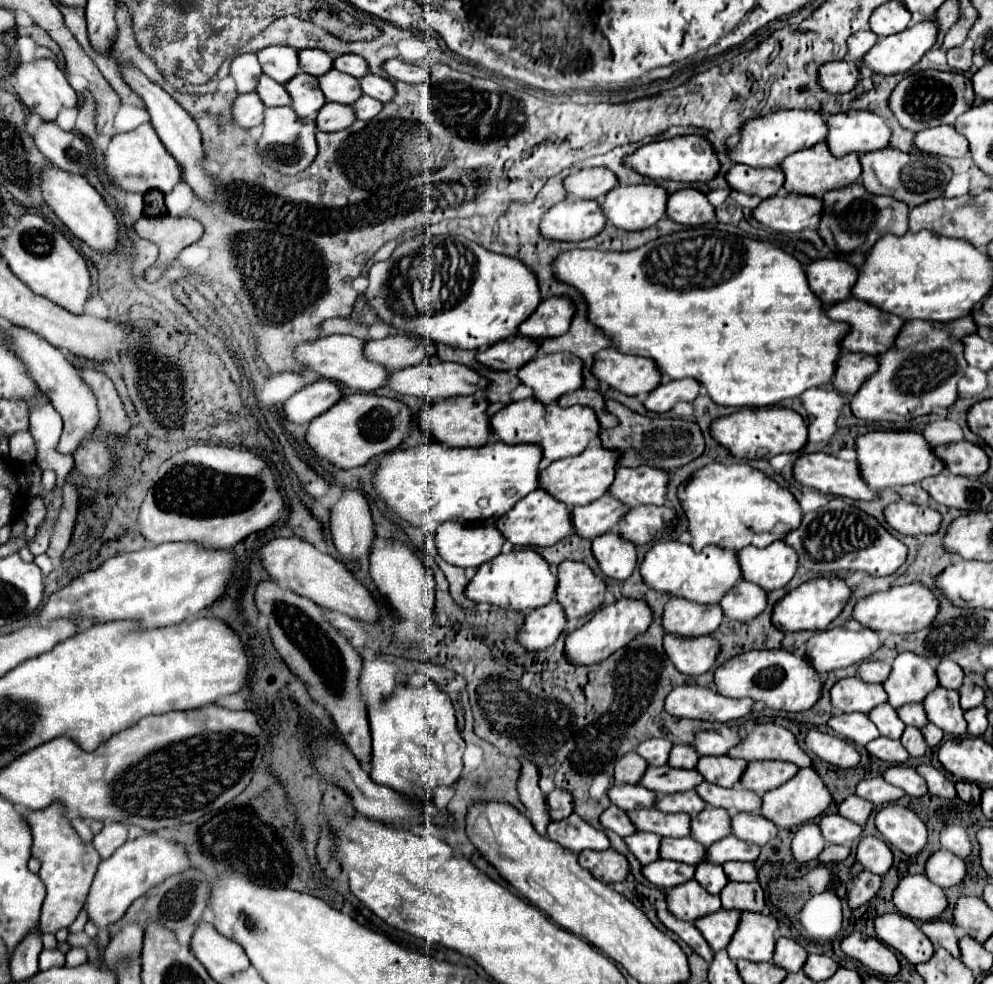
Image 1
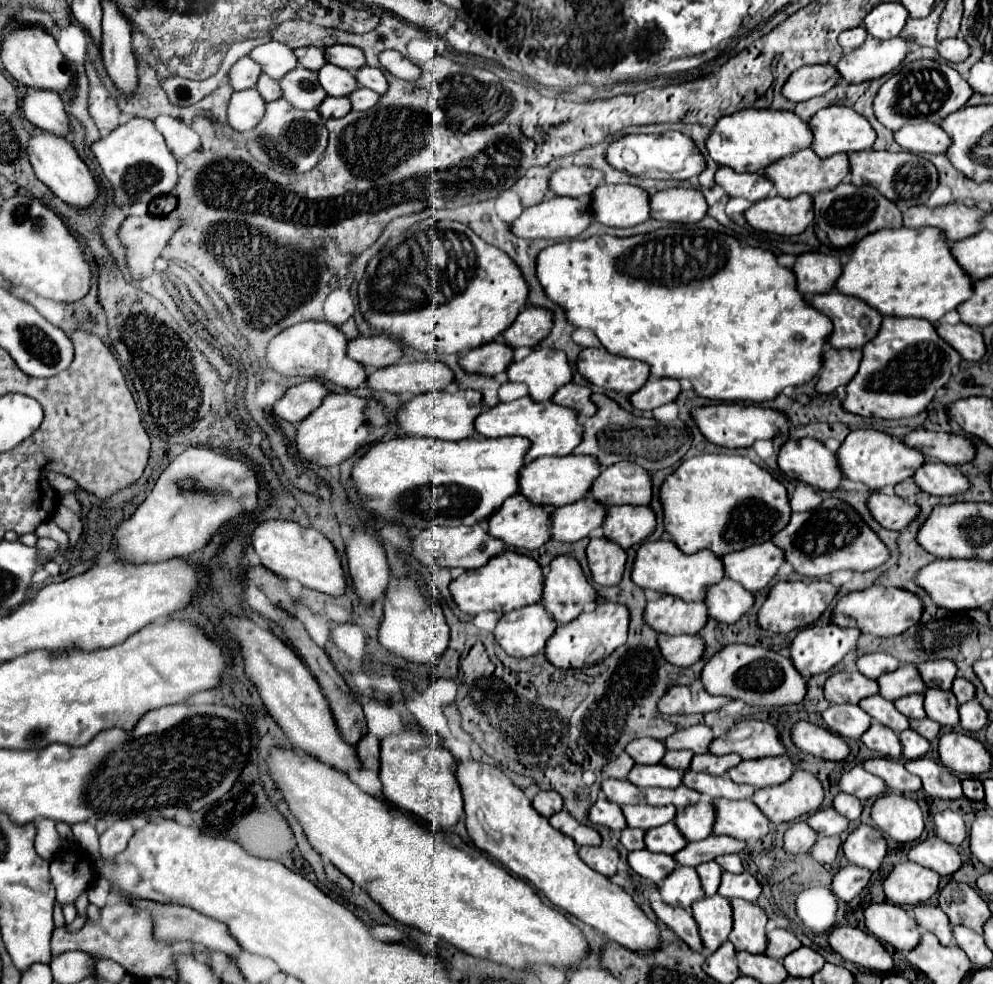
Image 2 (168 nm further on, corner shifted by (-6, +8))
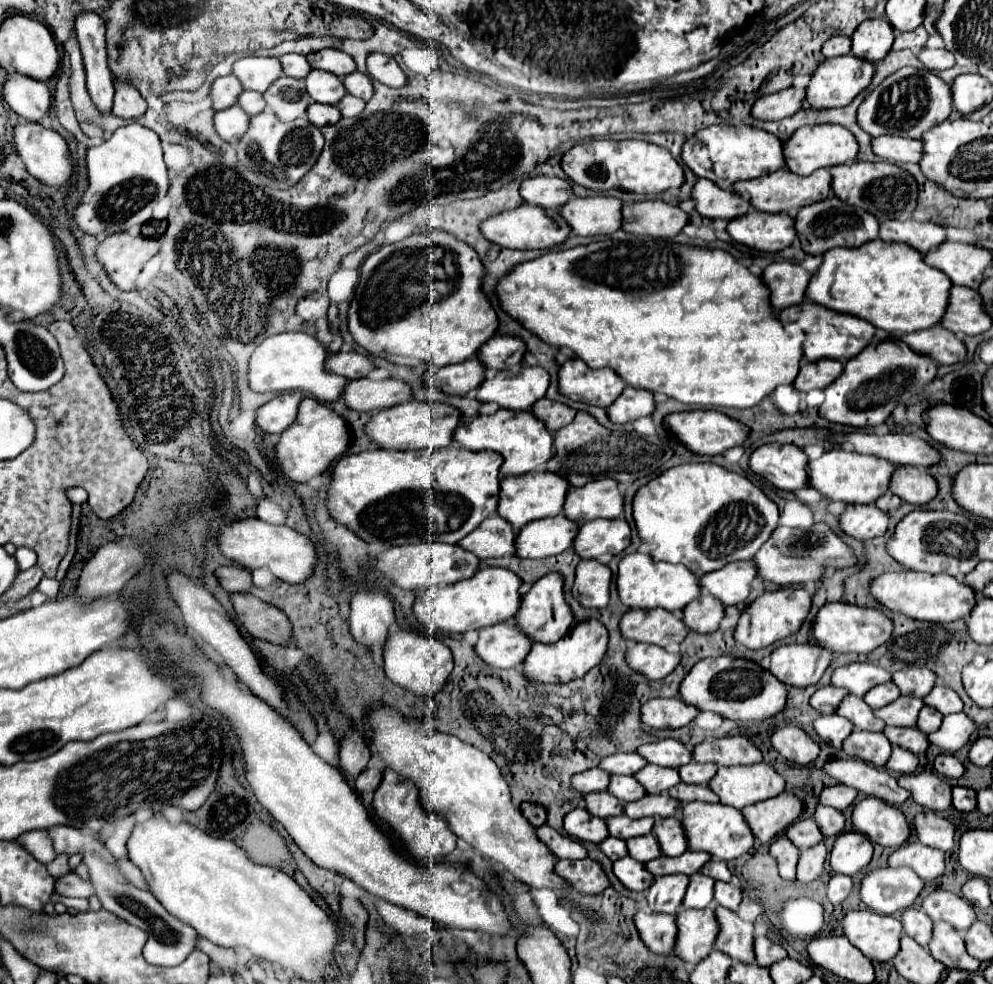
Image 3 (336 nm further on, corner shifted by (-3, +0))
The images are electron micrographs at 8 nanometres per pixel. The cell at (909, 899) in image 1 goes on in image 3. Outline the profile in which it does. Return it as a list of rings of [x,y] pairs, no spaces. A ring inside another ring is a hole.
[[[878,868],[862,878],[860,900],[866,906],[874,906],[870,908],[872,912],[894,914],[912,906],[922,888],[924,880],[912,868]]]

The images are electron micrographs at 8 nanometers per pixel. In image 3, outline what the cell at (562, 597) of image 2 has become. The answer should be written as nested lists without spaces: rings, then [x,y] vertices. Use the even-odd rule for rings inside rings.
[[[546,574],[542,576],[520,600],[520,608],[514,616],[516,620],[516,628],[520,632],[524,632],[532,642],[542,642],[542,644],[554,644],[556,640],[560,640],[562,636],[566,636],[566,632],[572,628],[574,622],[574,614],[570,610],[570,606],[564,600],[562,594],[562,576],[560,574]]]

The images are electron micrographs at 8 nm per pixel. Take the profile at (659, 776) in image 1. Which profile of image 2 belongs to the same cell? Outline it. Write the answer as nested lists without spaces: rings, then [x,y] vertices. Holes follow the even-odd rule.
[[[639,764],[629,772],[627,780],[639,788],[677,788],[679,784],[683,784],[683,772],[679,772],[677,768],[667,768],[663,764]]]

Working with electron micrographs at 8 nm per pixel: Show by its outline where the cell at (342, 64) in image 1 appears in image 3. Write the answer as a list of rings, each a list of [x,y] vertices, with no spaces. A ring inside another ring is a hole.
[[[320,50],[320,52],[308,54],[306,58],[312,68],[320,68],[336,76],[346,76],[356,70],[354,60],[342,50]]]

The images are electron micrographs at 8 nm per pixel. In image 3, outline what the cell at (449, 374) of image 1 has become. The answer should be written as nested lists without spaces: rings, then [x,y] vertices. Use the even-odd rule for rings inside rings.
[[[360,378],[360,380],[350,380],[340,398],[344,398],[344,404],[352,410],[372,412],[408,402],[412,400],[412,392],[408,384],[402,380],[388,378],[374,382],[368,378]]]

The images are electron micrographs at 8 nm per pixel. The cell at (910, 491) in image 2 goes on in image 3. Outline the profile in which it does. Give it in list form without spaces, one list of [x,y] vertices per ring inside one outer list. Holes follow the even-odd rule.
[[[886,492],[884,496],[880,496],[880,498],[876,500],[876,506],[878,506],[880,510],[884,510],[884,512],[894,512],[900,504],[902,504],[902,500],[900,500],[898,496],[890,494],[890,492]]]

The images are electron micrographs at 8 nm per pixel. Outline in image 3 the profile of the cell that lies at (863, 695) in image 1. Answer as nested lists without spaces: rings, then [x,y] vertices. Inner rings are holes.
[[[824,686],[820,690],[816,690],[810,698],[810,706],[814,710],[818,710],[820,714],[834,714],[836,706],[840,704],[840,700],[848,696],[846,690],[842,688],[832,688],[832,686]]]

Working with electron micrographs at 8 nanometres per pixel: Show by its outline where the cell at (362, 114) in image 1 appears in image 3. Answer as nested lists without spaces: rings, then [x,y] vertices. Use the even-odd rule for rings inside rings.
[[[346,94],[336,106],[338,106],[338,110],[340,110],[340,114],[342,114],[344,118],[354,118],[354,116],[358,116],[358,114],[364,110],[366,102],[360,100],[360,98],[356,98],[356,96]]]

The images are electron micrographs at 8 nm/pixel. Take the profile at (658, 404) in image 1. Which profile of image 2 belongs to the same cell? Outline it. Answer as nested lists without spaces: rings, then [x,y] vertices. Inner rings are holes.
[[[649,378],[641,390],[631,394],[631,402],[639,410],[653,410],[667,402],[673,402],[681,392],[679,380]]]

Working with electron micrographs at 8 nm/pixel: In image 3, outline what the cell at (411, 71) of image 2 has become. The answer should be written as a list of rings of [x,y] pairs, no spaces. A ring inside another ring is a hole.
[[[374,52],[368,56],[366,66],[368,66],[368,76],[372,76],[372,80],[380,84],[386,84],[390,88],[400,88],[406,84],[406,74],[392,56]]]

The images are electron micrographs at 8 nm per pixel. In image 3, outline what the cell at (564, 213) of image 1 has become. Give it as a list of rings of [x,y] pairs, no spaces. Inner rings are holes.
[[[522,204],[516,210],[508,210],[496,216],[490,216],[480,224],[480,232],[486,240],[502,246],[502,248],[514,248],[514,250],[528,250],[528,248],[554,248],[556,244],[564,242],[570,234],[568,224],[554,214],[546,214],[544,208],[538,208],[531,204]]]

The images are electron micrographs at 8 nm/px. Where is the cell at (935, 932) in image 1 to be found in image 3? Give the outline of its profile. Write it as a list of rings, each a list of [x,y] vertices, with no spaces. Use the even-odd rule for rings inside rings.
[[[906,908],[902,912],[902,926],[904,926],[904,932],[914,938],[920,946],[928,946],[928,940],[932,936],[932,920],[922,912],[922,910],[916,910],[916,908]]]

